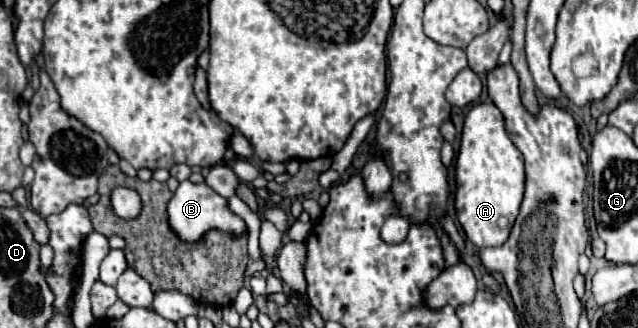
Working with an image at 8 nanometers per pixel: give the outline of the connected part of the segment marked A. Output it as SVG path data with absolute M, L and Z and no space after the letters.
M491 102L473 106L465 118L455 160L455 214L465 236L477 248L501 246L509 238L519 214L523 190L523 156L505 132L501 112Z

